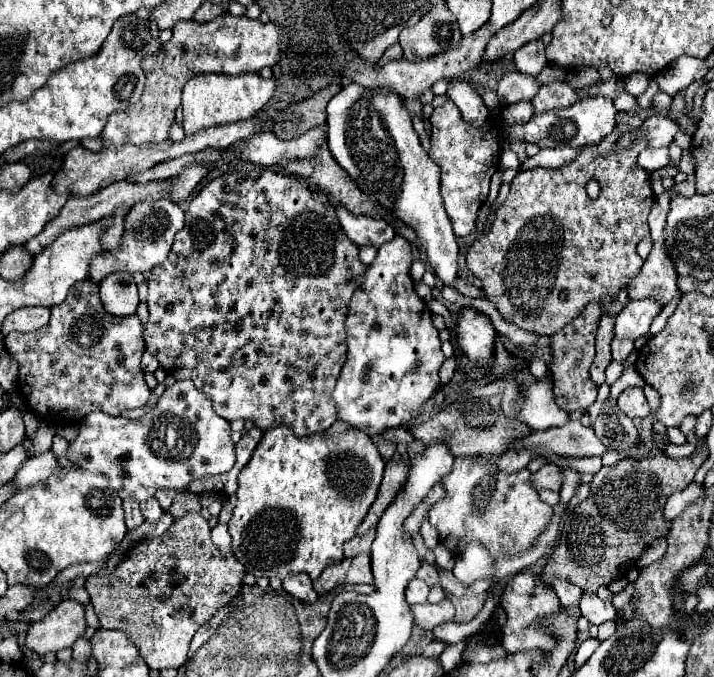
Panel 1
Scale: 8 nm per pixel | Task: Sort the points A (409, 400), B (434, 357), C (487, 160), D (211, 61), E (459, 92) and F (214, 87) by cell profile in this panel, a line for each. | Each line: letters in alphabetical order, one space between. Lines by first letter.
A B
C
D
E
F

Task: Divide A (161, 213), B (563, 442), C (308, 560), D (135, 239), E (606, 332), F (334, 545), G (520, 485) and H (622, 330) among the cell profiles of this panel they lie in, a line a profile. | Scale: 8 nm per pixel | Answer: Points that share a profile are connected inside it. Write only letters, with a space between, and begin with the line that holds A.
A D
B
C F
E
G
H

